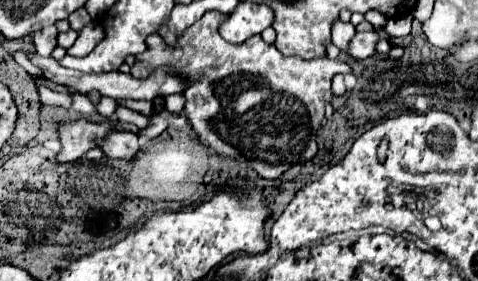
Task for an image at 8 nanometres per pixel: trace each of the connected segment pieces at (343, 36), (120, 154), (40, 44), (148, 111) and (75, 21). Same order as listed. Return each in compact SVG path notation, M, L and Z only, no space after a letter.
M336 20L332 24L332 42L340 48L340 56L338 60L346 60L346 46L348 46L348 40L356 34L354 26L350 22L342 22L342 20Z
M110 132L106 138L96 138L94 144L108 158L134 158L140 150L140 138L130 132Z
M48 26L48 28L36 30L32 34L32 42L34 42L36 54L38 56L50 56L50 52L56 48L56 38L58 38L56 26Z
M119 100L118 104L147 117L153 114L153 102L151 101Z
M85 7L79 8L68 17L71 28L78 32L92 20Z

